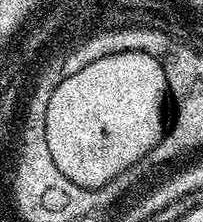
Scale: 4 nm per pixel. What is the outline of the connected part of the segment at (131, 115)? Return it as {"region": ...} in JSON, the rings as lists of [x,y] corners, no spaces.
{"region":[[[121,53],[117,59],[103,59],[95,68],[88,68],[86,73],[73,77],[61,91],[50,97],[46,107],[44,129],[46,145],[50,145],[50,157],[60,163],[72,179],[80,179],[80,183],[104,183],[108,175],[116,175],[124,163],[130,163],[130,157],[138,153],[138,149],[146,146],[146,141],[154,138],[162,126],[156,89],[160,73],[153,68],[147,57],[138,57],[134,53]]]}

